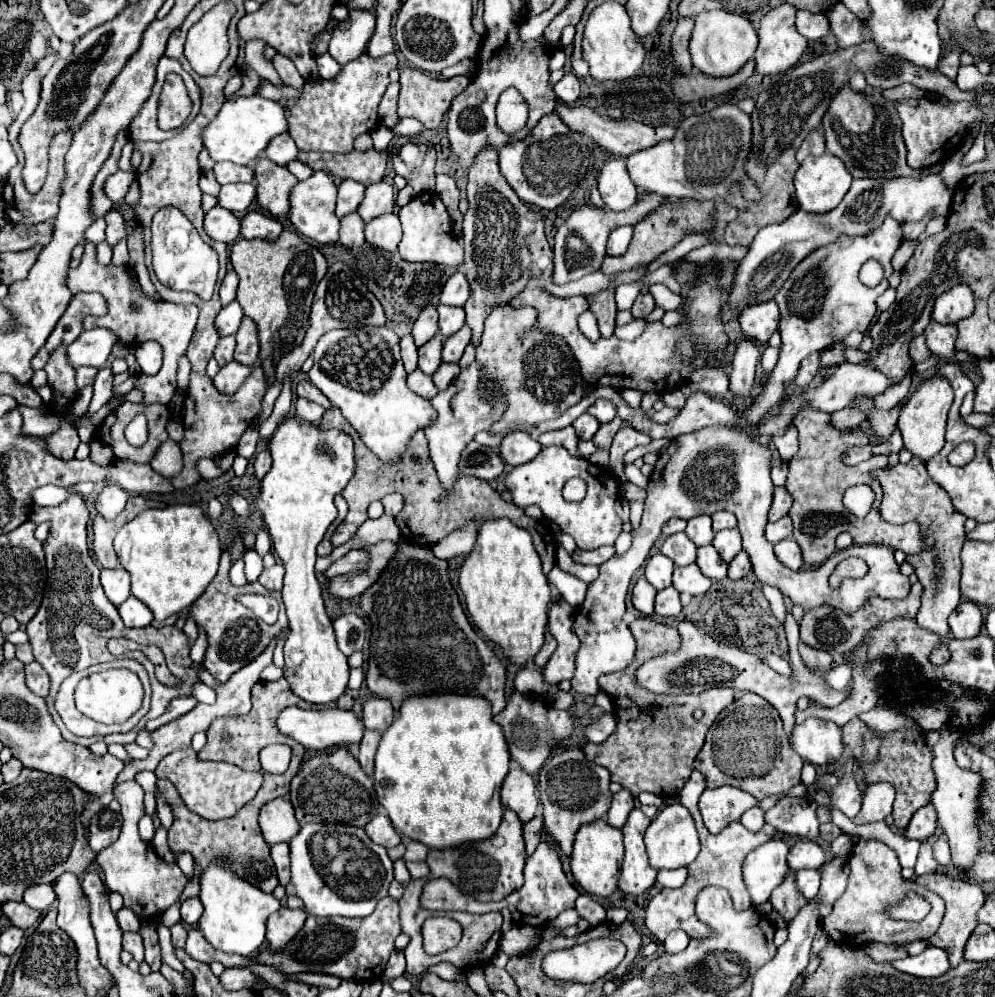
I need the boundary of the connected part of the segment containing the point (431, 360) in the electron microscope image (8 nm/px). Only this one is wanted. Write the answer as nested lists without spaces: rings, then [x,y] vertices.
[[[437,333],[431,341],[419,347],[419,369],[427,375],[433,375],[437,367],[441,365],[441,347],[443,347],[443,337]]]

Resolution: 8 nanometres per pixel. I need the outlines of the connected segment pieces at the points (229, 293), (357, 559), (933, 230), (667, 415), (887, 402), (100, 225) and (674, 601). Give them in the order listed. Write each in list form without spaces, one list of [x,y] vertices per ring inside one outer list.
[[[233,269],[227,271],[223,283],[221,283],[221,289],[219,289],[219,295],[221,295],[221,303],[227,305],[235,299],[235,291],[237,291],[237,283],[239,283],[239,277]]]
[[[353,549],[349,551],[345,557],[337,559],[327,571],[325,571],[325,577],[327,579],[333,579],[337,575],[343,575],[343,573],[351,573],[351,571],[361,571],[367,567],[367,553],[365,551],[359,551],[359,549]]]
[[[935,217],[931,219],[926,227],[926,230],[917,238],[919,242],[927,239],[931,235],[937,234],[945,228],[947,217]]]
[[[661,409],[661,411],[649,411],[647,415],[655,421],[655,423],[667,423],[671,417],[675,417],[679,411],[677,409]]]
[[[908,373],[895,387],[891,387],[891,389],[887,389],[884,393],[873,397],[875,407],[881,410],[889,410],[891,407],[895,407],[899,401],[903,401],[907,397],[910,386],[911,375]]]
[[[103,219],[95,221],[95,223],[87,229],[85,239],[91,241],[91,243],[101,243],[101,241],[105,239],[105,221],[103,221]]]
[[[667,587],[657,593],[655,613],[659,617],[677,617],[681,613],[681,601],[679,601],[679,593],[675,587]]]

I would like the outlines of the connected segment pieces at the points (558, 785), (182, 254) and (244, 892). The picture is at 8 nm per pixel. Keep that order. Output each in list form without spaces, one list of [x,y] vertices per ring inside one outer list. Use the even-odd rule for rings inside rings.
[[[565,749],[551,759],[541,769],[539,795],[543,803],[543,821],[547,833],[559,843],[563,853],[571,853],[577,829],[583,823],[601,819],[611,805],[609,791],[609,771],[597,763],[587,761],[579,749]]]
[[[165,207],[155,213],[153,223],[151,223],[151,251],[153,251],[153,271],[157,279],[167,287],[171,285],[175,291],[193,291],[197,293],[203,301],[209,301],[215,289],[217,281],[217,253],[199,237],[191,221],[175,209],[175,207]]]
[[[219,857],[201,875],[199,899],[205,911],[197,925],[203,937],[207,939],[207,943],[211,943],[215,949],[237,955],[253,955],[259,949],[259,945],[265,941],[267,917],[275,913],[281,907],[281,903],[273,895],[263,893],[257,885],[251,885],[249,881],[239,877],[235,871],[231,871],[231,865],[225,863],[227,861]]]

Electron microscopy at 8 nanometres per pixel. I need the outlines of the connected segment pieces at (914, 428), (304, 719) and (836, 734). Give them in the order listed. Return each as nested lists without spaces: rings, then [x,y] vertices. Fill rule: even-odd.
[[[927,377],[925,381],[921,381],[919,387],[913,391],[913,395],[903,405],[899,413],[899,421],[897,421],[897,427],[903,435],[905,449],[909,449],[915,457],[923,461],[931,459],[943,447],[947,411],[951,403],[953,403],[953,389],[945,377]]]
[[[287,707],[277,715],[275,727],[279,729],[279,733],[299,741],[305,749],[311,749],[311,751],[321,751],[321,749],[327,749],[327,747],[339,745],[339,743],[359,743],[361,741],[359,735],[363,733],[361,719],[353,711],[345,711],[345,709],[303,711],[299,707]]]
[[[805,719],[791,733],[791,747],[813,765],[837,763],[843,757],[841,729],[833,721]]]

